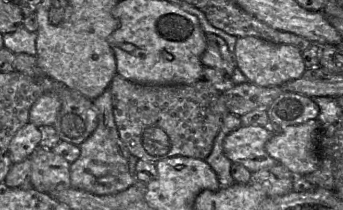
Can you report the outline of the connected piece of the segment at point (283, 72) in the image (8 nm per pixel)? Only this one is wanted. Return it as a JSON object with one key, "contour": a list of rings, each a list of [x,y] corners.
{"contour":[[[252,36],[237,38],[234,57],[237,67],[248,82],[262,87],[282,86],[288,81],[302,77],[307,69],[297,47],[275,44]]]}

